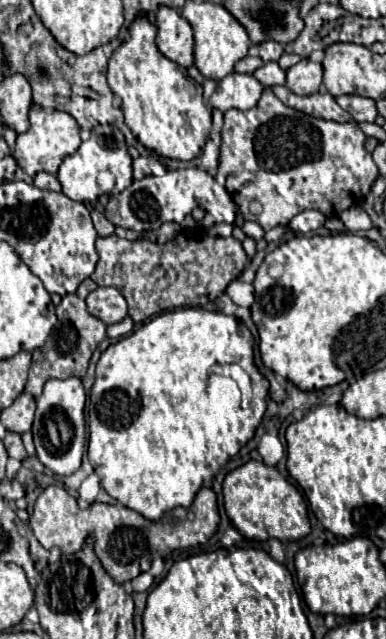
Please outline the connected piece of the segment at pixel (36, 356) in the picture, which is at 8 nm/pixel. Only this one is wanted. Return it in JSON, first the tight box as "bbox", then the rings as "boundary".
{"bbox":[26,293,106,397],"boundary":[[[70,293],[62,299],[62,303],[56,307],[56,315],[58,315],[58,323],[44,345],[44,355],[42,355],[42,349],[36,349],[32,353],[32,365],[30,365],[26,391],[34,397],[42,393],[44,383],[52,377],[56,379],[68,379],[72,375],[84,377],[94,349],[106,337],[106,325],[88,313],[84,299],[80,299],[76,293]]]}

